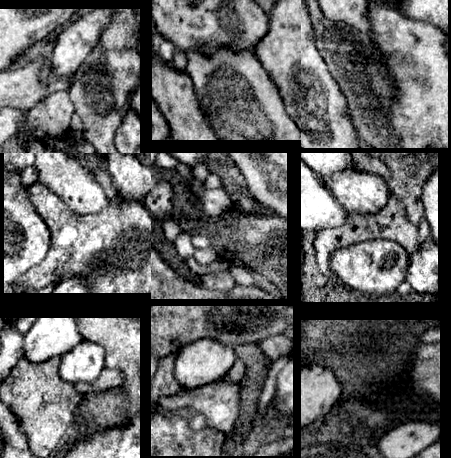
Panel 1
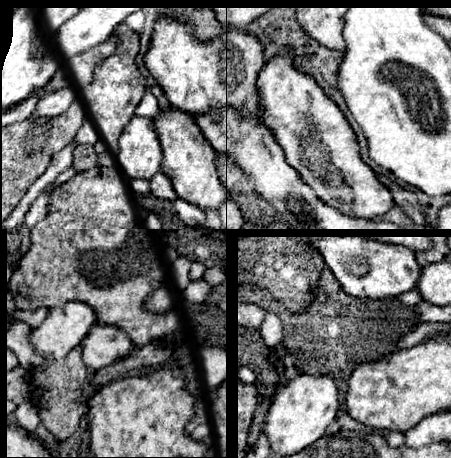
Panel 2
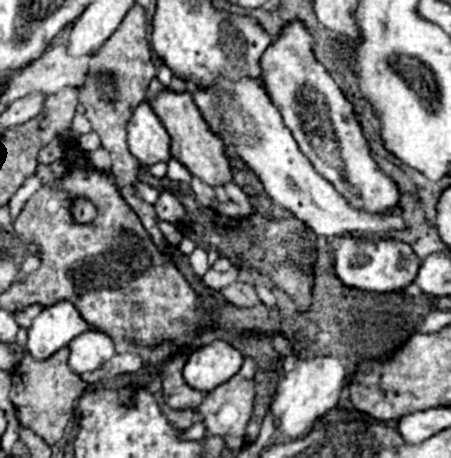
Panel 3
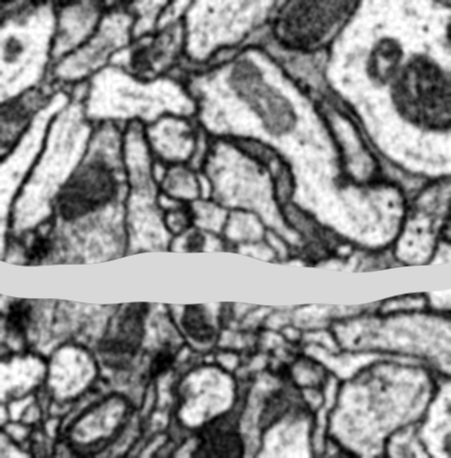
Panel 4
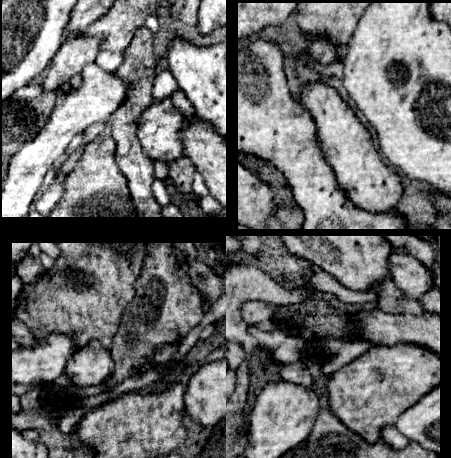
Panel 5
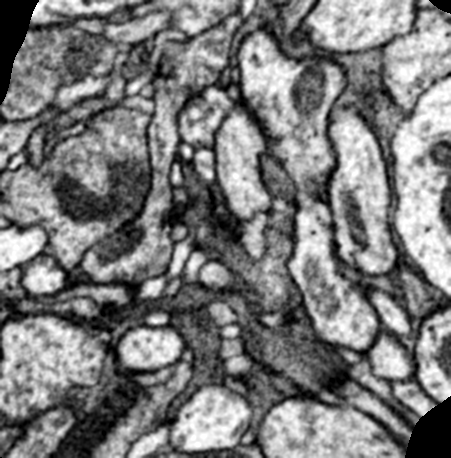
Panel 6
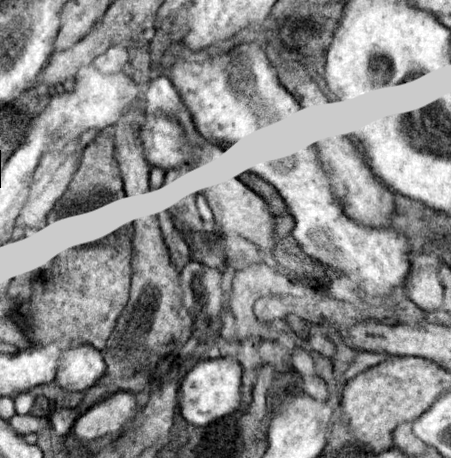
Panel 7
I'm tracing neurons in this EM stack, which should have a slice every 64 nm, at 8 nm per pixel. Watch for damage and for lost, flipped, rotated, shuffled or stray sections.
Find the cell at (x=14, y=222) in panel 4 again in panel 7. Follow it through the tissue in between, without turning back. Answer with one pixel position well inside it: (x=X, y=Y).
(x=57, y=171)

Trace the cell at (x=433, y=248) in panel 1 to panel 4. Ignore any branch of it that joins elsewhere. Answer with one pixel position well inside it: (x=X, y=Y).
(x=415, y=247)

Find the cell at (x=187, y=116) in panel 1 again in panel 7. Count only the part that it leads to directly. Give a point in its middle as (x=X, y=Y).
(x=240, y=212)

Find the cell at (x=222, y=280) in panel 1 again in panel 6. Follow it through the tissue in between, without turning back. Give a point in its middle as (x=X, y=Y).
(x=221, y=314)

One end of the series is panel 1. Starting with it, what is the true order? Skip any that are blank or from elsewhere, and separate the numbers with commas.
1, 3, 2, 6, 5, 7, 4

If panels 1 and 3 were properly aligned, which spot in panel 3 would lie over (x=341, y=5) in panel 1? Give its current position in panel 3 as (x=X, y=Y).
(x=344, y=11)

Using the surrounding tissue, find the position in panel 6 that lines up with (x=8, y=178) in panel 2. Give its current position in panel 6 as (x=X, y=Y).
(x=46, y=79)

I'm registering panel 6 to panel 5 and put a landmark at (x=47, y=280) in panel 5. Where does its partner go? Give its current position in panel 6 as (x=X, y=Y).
(x=39, y=179)

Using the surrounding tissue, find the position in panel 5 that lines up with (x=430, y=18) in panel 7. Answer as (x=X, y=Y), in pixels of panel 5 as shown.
(x=446, y=31)

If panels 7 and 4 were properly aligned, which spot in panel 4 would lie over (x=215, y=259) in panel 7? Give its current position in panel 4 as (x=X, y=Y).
(x=213, y=225)

